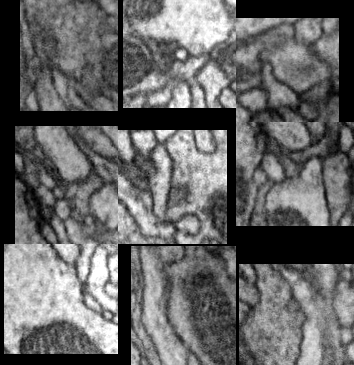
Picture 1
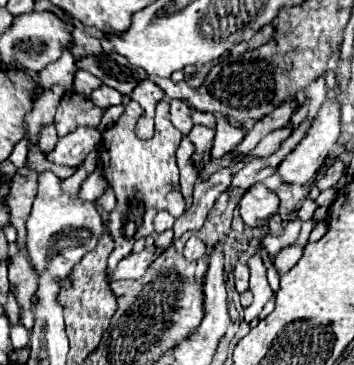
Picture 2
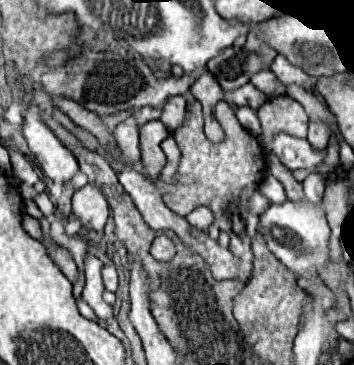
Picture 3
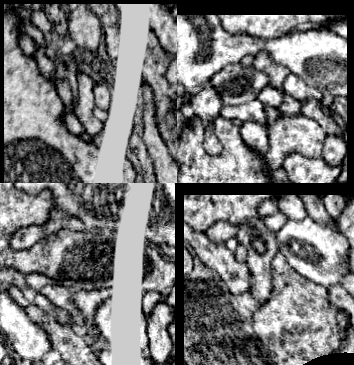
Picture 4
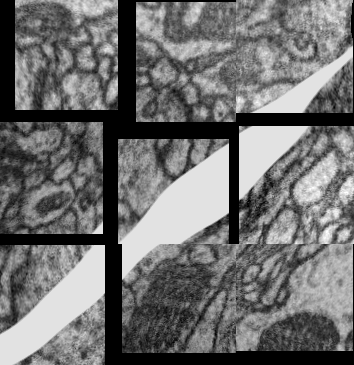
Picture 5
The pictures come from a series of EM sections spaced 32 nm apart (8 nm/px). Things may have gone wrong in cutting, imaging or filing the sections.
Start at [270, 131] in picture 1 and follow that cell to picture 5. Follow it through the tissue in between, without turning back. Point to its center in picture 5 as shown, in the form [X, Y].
[49, 140]

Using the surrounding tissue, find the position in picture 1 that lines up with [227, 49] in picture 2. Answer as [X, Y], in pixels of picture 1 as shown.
[134, 30]

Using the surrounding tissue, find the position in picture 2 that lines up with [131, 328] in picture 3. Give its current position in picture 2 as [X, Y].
[227, 331]

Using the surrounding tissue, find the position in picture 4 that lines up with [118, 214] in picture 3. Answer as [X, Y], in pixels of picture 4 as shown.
[111, 33]

